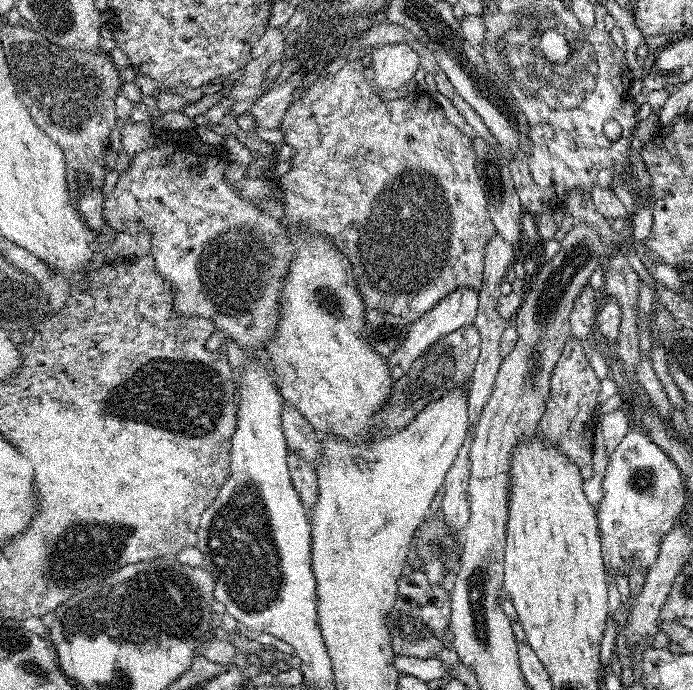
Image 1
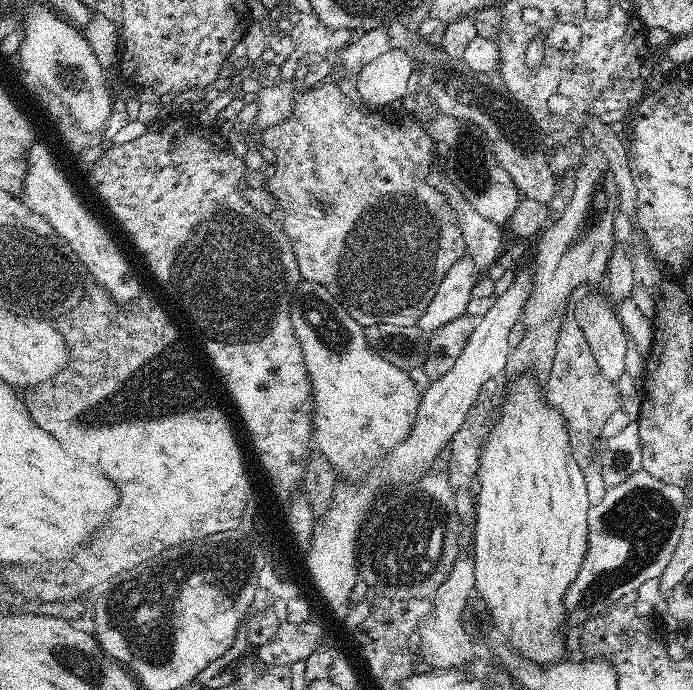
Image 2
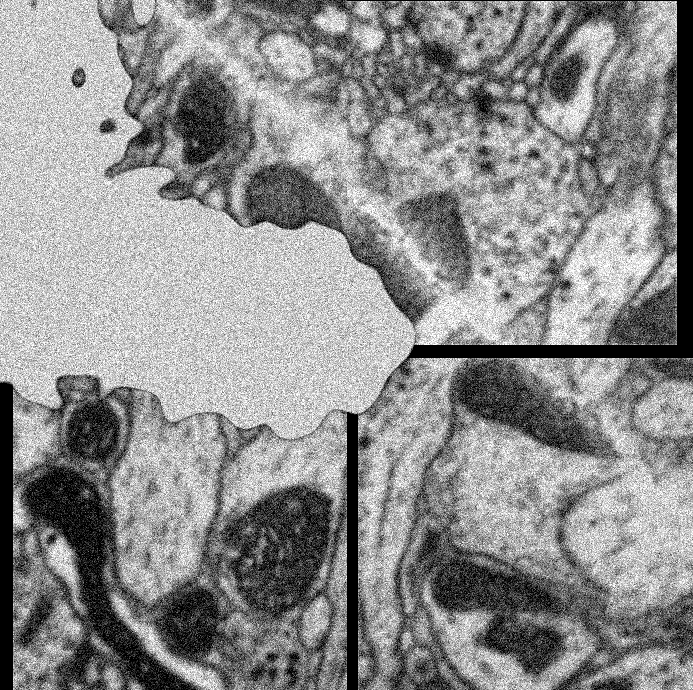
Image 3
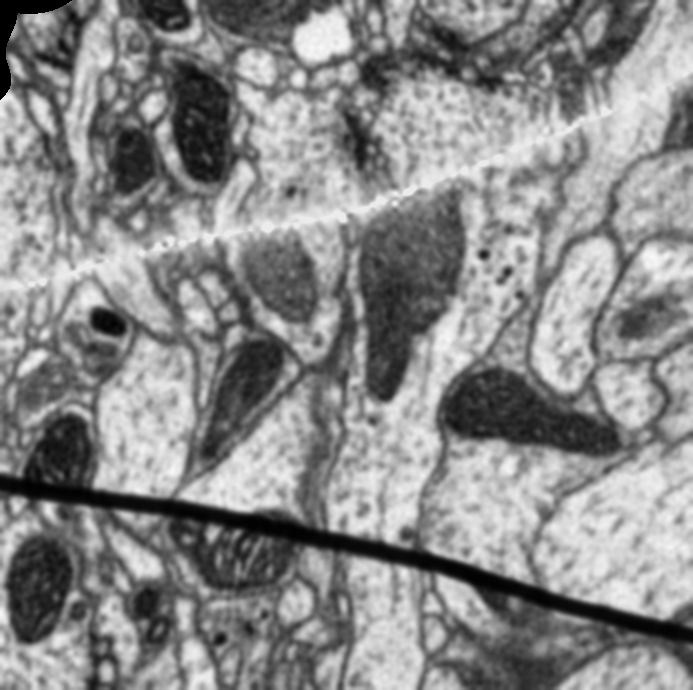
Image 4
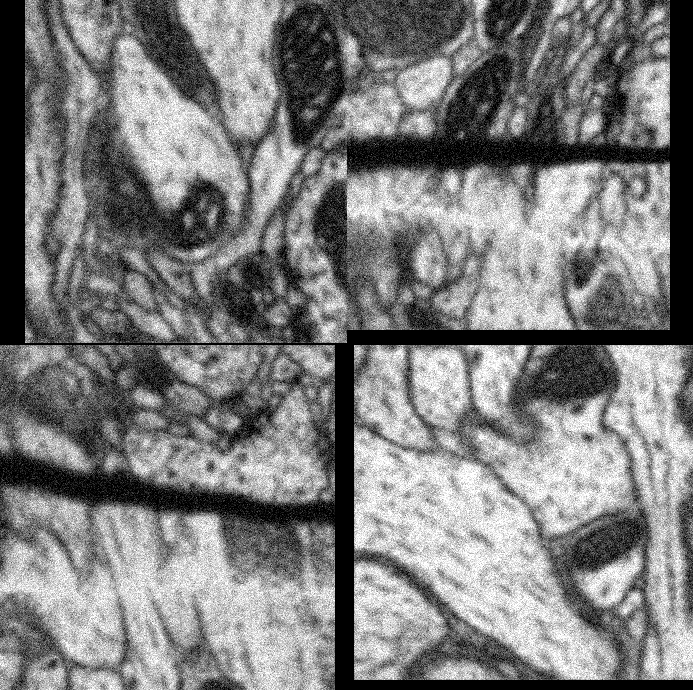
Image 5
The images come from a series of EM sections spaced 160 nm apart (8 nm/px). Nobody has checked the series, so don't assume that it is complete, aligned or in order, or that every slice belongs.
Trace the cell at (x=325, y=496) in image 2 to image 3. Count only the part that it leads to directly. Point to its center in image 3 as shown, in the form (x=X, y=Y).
(x=333, y=650)

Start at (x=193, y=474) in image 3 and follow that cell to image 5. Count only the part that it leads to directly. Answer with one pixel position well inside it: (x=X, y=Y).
(x=226, y=1)

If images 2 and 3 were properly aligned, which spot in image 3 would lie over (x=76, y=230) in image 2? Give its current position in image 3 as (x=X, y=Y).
(x=635, y=277)

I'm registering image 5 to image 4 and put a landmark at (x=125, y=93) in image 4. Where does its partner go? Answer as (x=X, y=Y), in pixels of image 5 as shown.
(x=529, y=102)

